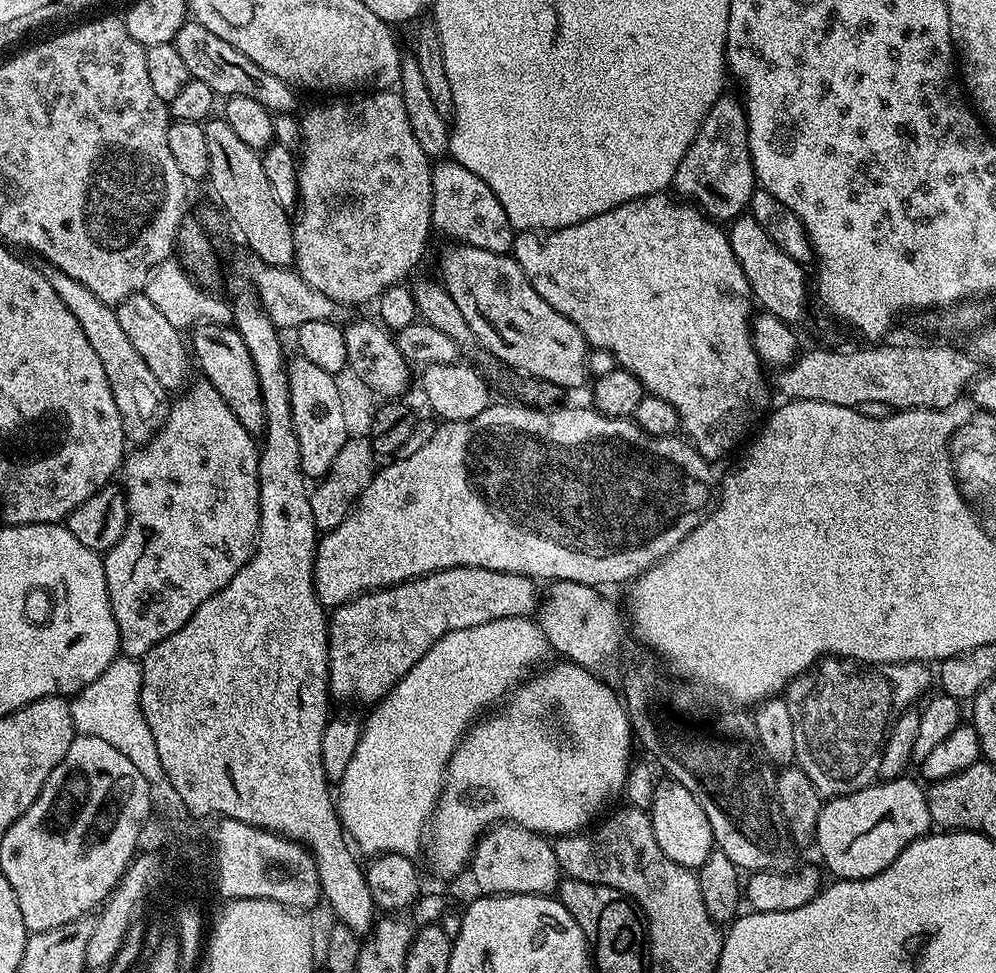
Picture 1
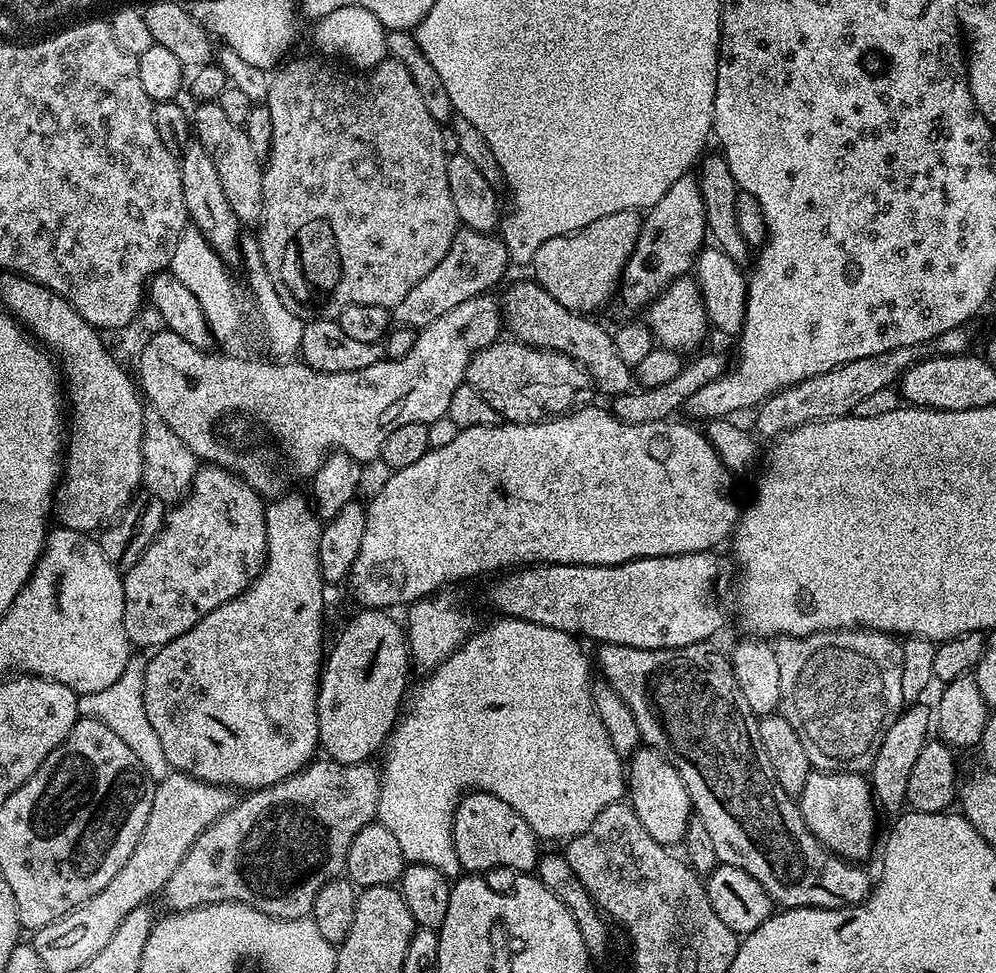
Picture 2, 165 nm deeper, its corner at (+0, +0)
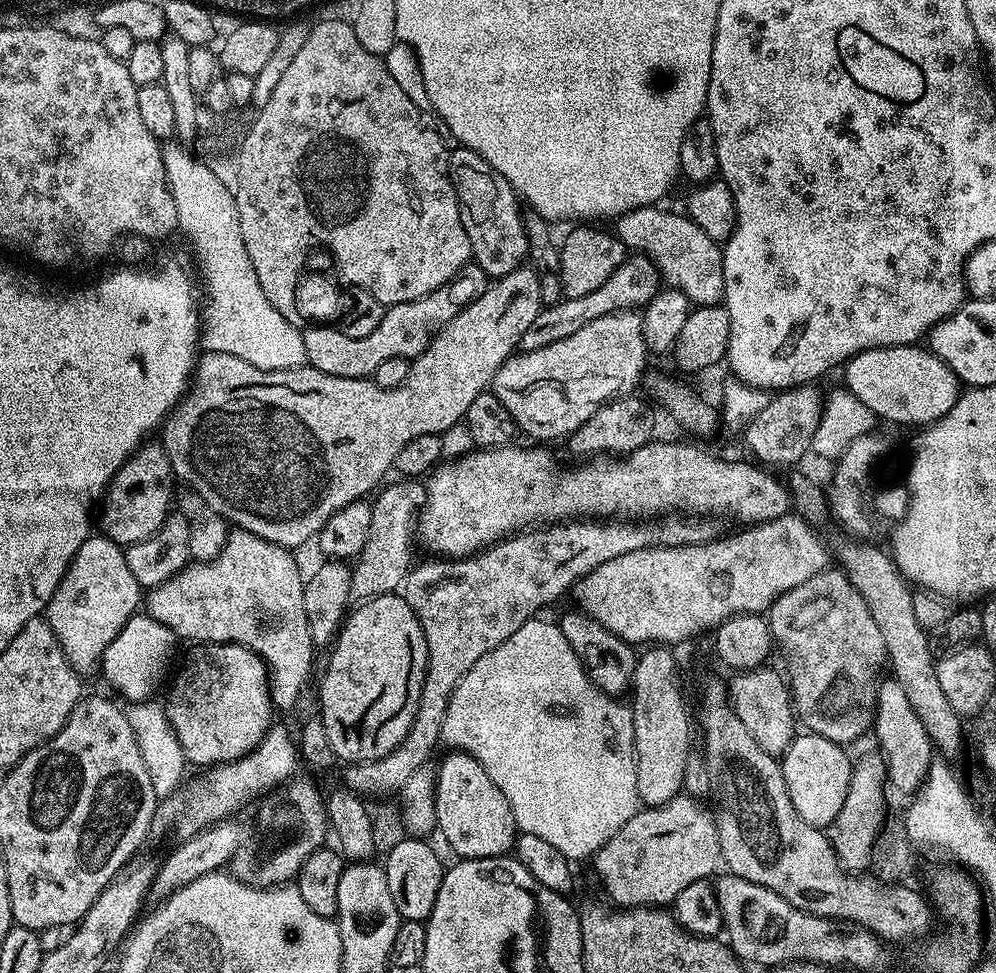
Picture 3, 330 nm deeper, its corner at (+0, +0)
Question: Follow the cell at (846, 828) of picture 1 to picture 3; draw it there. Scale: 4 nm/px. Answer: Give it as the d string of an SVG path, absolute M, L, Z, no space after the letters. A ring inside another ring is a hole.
M800 734L793 739L792 745L783 754L784 781L790 794L790 802L794 802L794 810L798 810L800 817L810 822L810 826L827 829L828 824L838 818L842 802L846 802L853 761L850 756L848 760L844 752L847 751L841 745L826 738Z

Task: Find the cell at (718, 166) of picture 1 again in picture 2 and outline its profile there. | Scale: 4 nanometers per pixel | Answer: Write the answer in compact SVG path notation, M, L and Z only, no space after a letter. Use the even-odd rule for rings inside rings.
M692 174L678 178L678 182L674 182L674 186L670 186L662 198L658 198L653 208L643 213L638 242L634 242L634 250L620 276L619 299L624 299L628 308L647 309L672 283L693 271L708 235L699 179Z

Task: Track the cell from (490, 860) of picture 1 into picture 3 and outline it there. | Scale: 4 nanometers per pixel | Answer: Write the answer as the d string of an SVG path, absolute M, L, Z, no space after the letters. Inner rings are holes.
M455 750L440 764L440 773L434 776L434 824L444 835L444 840L465 860L477 860L487 856L506 856L516 847L518 829L516 815L510 810L510 802L490 782L490 774L470 754Z

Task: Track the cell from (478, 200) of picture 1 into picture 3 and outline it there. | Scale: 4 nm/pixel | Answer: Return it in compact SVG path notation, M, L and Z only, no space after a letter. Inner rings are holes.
M469 262L468 265L458 273L454 279L452 279L448 284L443 284L442 286L438 286L438 290L434 290L430 294L426 294L422 298L418 298L414 302L402 302L401 304L393 304L391 306L385 307L384 309L384 317L382 318L382 322L378 326L378 330L373 330L371 334L366 334L366 338L346 338L346 334L342 334L340 332L339 327L332 326L332 328L312 328L316 326L308 326L303 329L304 333L304 345L306 346L306 361L311 367L317 368L318 370L322 370L322 374L334 374L338 378L358 378L359 380L371 377L371 374L374 370L378 370L378 366L382 366L382 362L389 361L390 358L406 358L411 361L413 358L422 355L426 349L428 349L428 343L441 332L441 330L449 324L450 321L453 320L461 310L463 310L466 306L470 306L476 301L478 298L482 298L482 294L486 294L486 290L490 287L490 278L485 274L476 264L475 262Z

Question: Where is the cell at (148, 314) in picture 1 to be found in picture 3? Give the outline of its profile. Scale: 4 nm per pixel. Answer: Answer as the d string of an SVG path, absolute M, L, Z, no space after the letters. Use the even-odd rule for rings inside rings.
M521 266L514 269L510 274L499 277L488 289L482 298L478 298L470 306L463 310L444 327L430 343L428 349L422 355L415 357L411 361L412 369L402 382L402 386L394 388L383 388L373 382L371 378L359 380L358 378L338 378L334 374L322 374L322 370L311 366L301 366L298 368L287 368L286 370L258 370L258 366L250 366L242 358L234 358L234 354L225 352L205 351L197 359L194 375L190 381L190 387L183 400L168 413L167 420L162 425L162 443L166 454L172 463L172 470L177 481L180 480L191 491L198 493L202 502L210 506L223 520L227 520L229 525L246 530L250 534L258 534L258 538L266 538L266 542L274 542L278 546L289 550L296 550L299 544L304 544L308 539L319 537L322 526L332 517L335 512L342 510L350 502L363 500L369 494L375 493L381 487L384 475L393 471L398 450L406 446L406 442L418 438L418 434L434 434L439 436L450 426L461 423L470 410L470 402L478 398L478 394L489 391L493 378L501 366L508 361L508 357L513 355L520 348L522 334L526 334L526 329L530 327L530 322L538 318L542 301L540 298L540 277L541 273L532 266Z

